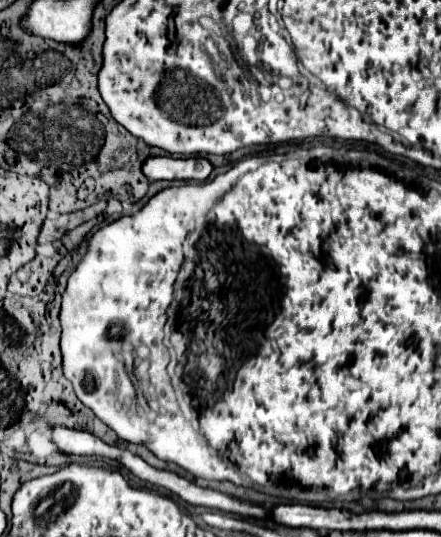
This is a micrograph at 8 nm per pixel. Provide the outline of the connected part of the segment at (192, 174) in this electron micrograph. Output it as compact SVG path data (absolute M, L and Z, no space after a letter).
M150 156L142 164L142 172L148 180L184 180L202 182L210 176L212 164L206 158L172 158Z

